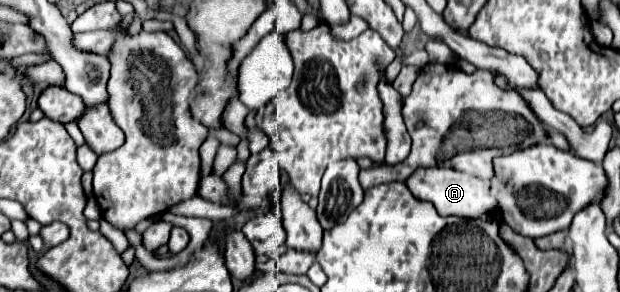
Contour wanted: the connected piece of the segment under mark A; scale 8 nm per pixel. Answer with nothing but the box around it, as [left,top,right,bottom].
[407,167,497,219]

